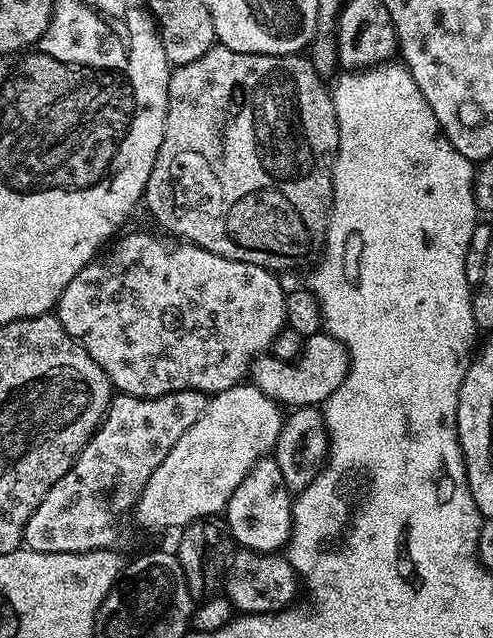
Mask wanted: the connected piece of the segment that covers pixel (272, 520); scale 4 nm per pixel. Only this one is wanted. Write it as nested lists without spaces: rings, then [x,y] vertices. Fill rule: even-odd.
[[[272,455],[260,458],[242,483],[234,487],[234,495],[228,500],[226,528],[231,540],[241,550],[254,553],[275,554],[283,550],[292,533],[293,500],[293,494],[286,487],[281,462]]]

